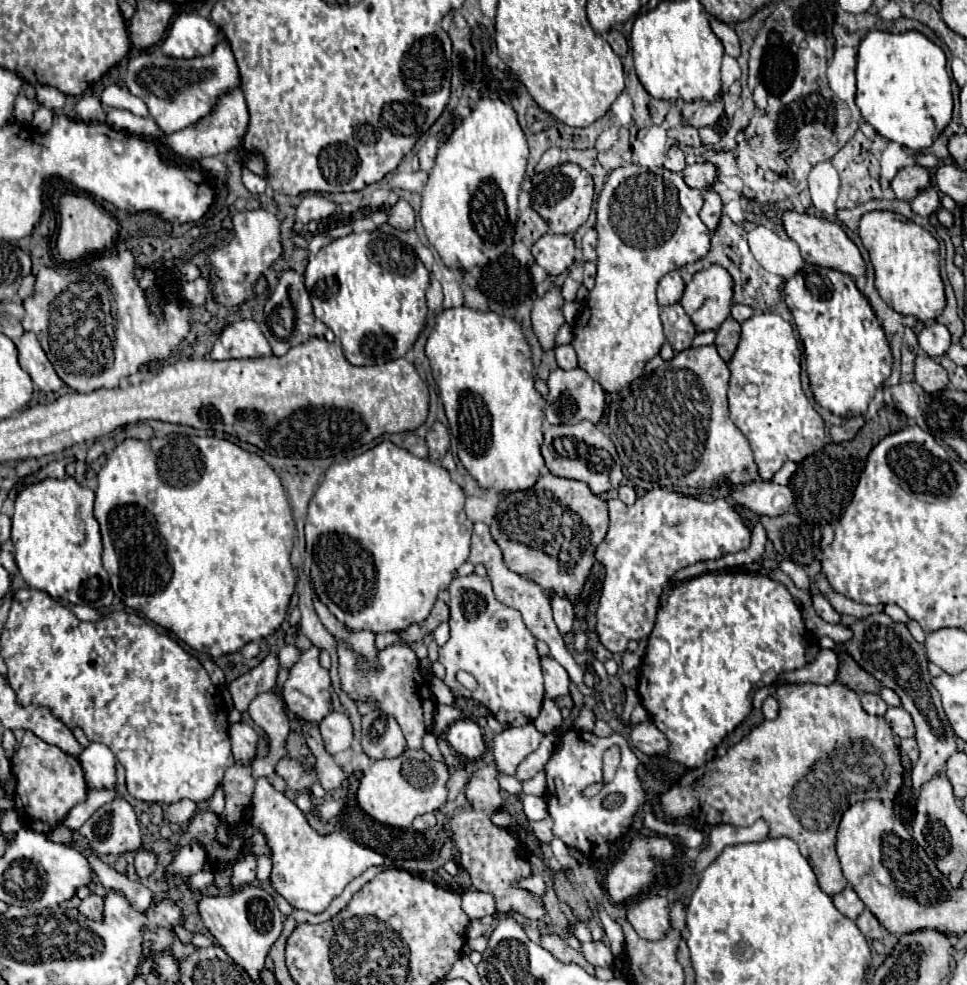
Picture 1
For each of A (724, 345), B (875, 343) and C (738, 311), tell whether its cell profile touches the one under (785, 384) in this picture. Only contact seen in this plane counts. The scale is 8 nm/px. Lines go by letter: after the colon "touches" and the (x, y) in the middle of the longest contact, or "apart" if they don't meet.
A: touches (737, 343)
B: touches (796, 332)
C: touches (749, 317)

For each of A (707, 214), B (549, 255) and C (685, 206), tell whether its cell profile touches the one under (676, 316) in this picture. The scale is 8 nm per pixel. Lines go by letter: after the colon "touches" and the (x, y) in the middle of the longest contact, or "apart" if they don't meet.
A: apart
B: apart
C: touches (662, 324)

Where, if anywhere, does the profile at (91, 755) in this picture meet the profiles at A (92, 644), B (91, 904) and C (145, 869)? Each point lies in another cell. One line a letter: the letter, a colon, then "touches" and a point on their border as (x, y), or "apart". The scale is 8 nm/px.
A: touches (108, 747)
B: apart
C: apart

